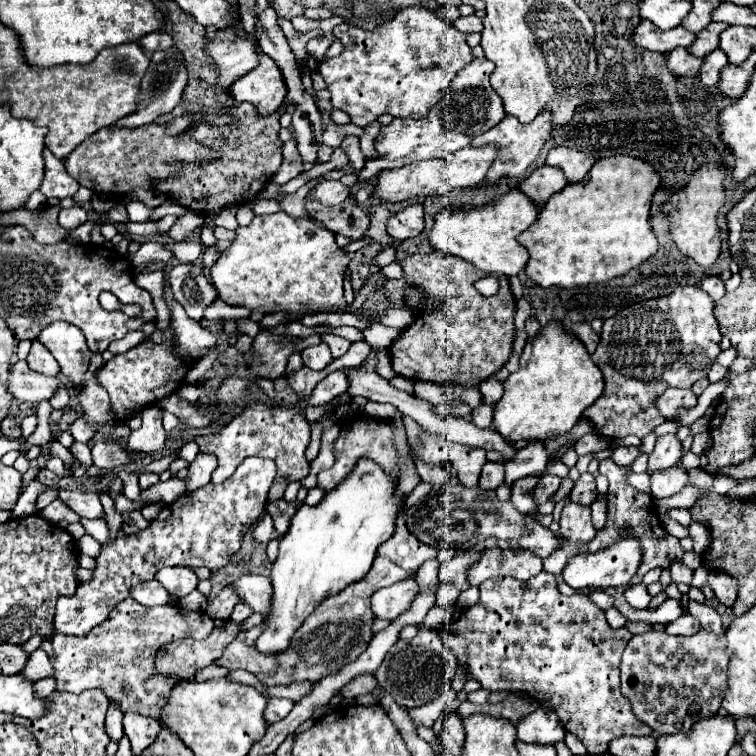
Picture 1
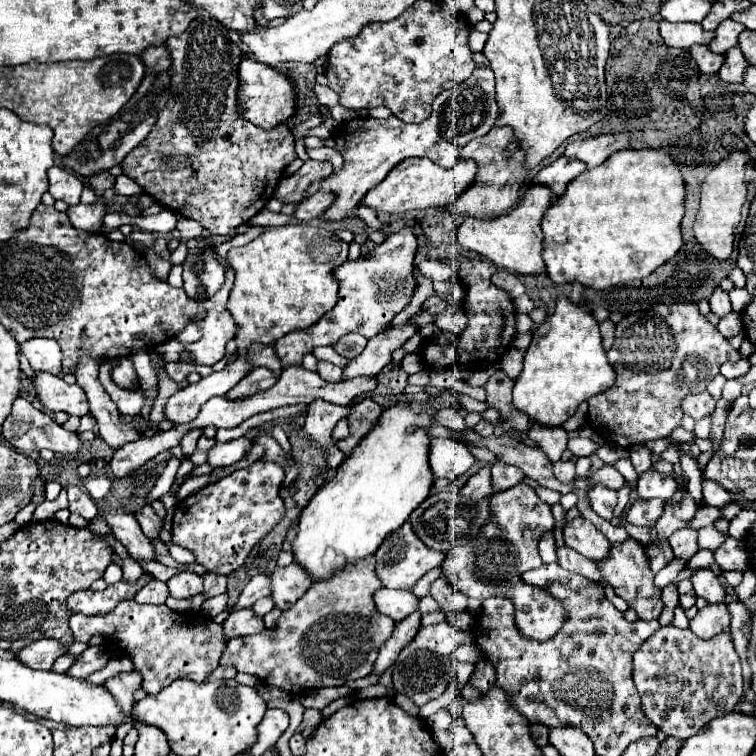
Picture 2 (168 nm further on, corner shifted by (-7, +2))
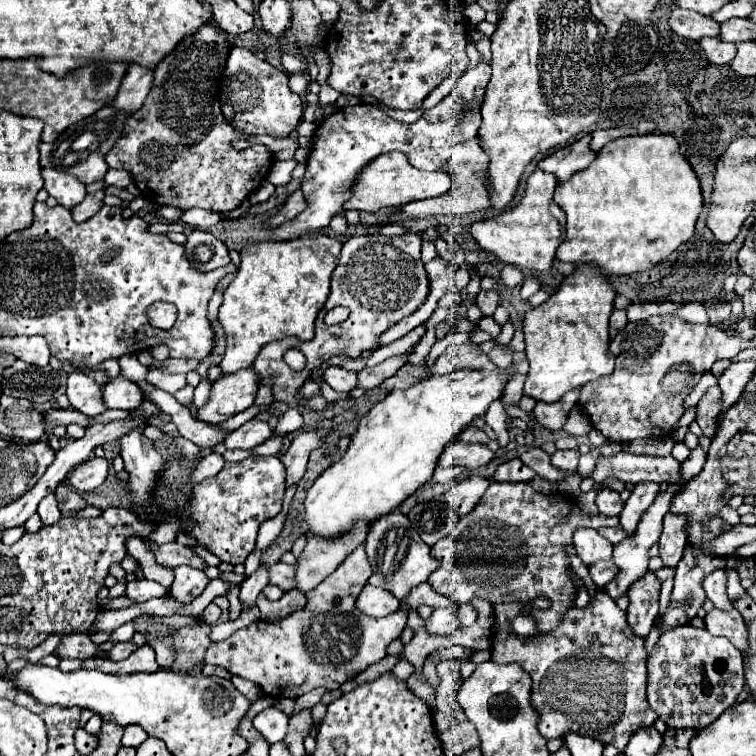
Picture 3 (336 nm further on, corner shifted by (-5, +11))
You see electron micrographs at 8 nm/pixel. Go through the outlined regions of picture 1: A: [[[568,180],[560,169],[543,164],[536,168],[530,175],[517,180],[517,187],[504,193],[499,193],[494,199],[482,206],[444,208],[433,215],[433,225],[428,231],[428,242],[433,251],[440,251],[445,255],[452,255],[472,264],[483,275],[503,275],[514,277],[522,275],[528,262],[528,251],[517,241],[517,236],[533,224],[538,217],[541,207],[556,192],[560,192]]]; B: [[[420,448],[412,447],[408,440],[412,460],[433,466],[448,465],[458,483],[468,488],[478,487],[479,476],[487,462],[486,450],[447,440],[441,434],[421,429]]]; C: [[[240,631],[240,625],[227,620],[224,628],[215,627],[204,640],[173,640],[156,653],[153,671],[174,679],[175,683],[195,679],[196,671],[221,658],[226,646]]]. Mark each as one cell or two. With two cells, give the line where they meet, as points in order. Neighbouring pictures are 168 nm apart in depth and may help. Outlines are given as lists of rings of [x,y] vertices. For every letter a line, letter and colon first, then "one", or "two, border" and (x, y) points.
A: two, border (517, 186), (527, 197), (538, 207)
B: one
C: one

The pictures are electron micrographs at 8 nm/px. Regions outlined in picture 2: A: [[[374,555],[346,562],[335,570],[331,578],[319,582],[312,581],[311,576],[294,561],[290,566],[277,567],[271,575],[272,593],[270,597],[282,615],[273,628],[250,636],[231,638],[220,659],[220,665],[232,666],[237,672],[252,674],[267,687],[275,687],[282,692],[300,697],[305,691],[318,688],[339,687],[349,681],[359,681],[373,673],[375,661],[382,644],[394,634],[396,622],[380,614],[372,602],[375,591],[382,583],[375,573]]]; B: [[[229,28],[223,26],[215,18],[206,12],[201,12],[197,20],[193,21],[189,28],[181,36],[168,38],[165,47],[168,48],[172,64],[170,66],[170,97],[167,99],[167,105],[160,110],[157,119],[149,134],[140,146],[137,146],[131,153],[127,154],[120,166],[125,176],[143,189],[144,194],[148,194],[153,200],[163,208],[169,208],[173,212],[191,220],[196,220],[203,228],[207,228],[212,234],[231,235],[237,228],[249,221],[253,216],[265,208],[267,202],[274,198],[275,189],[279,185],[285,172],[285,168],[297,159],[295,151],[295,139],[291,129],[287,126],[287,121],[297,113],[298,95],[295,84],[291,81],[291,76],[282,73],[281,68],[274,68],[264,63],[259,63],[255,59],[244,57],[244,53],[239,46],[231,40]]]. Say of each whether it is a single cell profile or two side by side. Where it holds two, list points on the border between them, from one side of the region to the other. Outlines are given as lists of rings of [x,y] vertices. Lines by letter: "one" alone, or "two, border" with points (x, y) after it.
A: two, border (314, 582), (292, 606), (282, 611)
B: two, border (244, 58), (238, 64), (237, 114), (243, 120), (251, 121), (265, 129), (285, 123)

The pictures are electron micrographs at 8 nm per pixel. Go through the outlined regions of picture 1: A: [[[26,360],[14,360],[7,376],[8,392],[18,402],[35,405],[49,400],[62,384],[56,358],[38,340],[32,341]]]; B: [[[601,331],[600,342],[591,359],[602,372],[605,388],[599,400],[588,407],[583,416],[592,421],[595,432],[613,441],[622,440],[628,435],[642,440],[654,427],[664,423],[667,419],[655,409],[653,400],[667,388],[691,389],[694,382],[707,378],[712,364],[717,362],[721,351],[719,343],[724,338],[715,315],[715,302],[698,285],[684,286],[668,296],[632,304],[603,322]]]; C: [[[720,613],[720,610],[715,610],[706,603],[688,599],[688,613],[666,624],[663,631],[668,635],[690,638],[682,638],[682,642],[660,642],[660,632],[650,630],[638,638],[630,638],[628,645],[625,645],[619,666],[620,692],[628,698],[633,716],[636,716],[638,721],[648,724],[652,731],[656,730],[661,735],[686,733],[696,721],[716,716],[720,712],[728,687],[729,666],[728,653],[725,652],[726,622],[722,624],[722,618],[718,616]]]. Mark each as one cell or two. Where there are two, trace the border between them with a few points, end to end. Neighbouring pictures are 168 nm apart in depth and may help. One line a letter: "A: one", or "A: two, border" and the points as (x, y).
A: two, border (26, 360), (27, 364), (40, 374), (59, 377)
B: one
C: two, border (688, 613), (696, 616), (700, 621), (698, 630), (689, 636)

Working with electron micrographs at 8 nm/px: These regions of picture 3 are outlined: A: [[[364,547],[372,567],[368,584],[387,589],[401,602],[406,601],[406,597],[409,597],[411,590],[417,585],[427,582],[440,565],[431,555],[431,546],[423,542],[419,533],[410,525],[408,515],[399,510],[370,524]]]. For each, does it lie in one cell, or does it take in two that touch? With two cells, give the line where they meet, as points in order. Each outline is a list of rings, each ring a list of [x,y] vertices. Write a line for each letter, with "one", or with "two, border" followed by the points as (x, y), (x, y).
A: one

